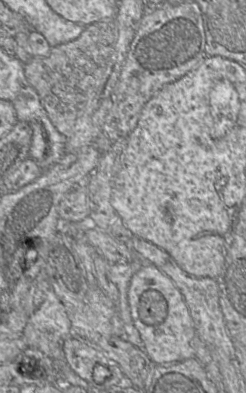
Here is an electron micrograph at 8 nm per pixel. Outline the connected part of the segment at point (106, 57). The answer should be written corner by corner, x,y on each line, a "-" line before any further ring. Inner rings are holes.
115,19
99,21
99,22
93,23
89,26
86,26
85,29
83,30
83,32
81,33
81,35
77,39
75,39
71,42
65,43
65,44
61,44
61,45
52,47
50,55
48,57
33,58
32,60
30,60
29,62
24,64
24,74
25,74
26,79
38,93
41,103
42,103
44,109
46,110
48,117
51,120
52,124
66,138
71,136
78,118
80,116
82,116
89,109
89,107
91,107
92,103
96,102
96,100
98,99
98,97
104,87
104,84
106,83
109,75
111,74
112,55
114,53
116,39
117,39
117,27
116,27
116,23
115,23

